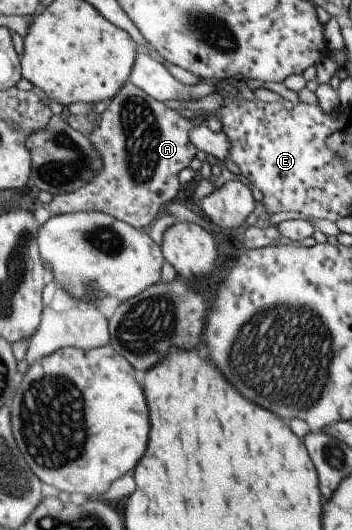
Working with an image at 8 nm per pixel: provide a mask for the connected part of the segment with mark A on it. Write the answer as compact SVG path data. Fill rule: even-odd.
M129 82L124 83L122 88L116 91L108 107L98 116L96 129L85 135L100 157L100 171L92 171L94 177L80 189L75 189L72 193L54 195L47 208L50 215L94 211L110 215L138 231L151 226L178 194L178 172L186 168L196 155L197 150L188 141L188 131L193 127L189 121L190 117L187 112L168 109L164 103L152 99Z

